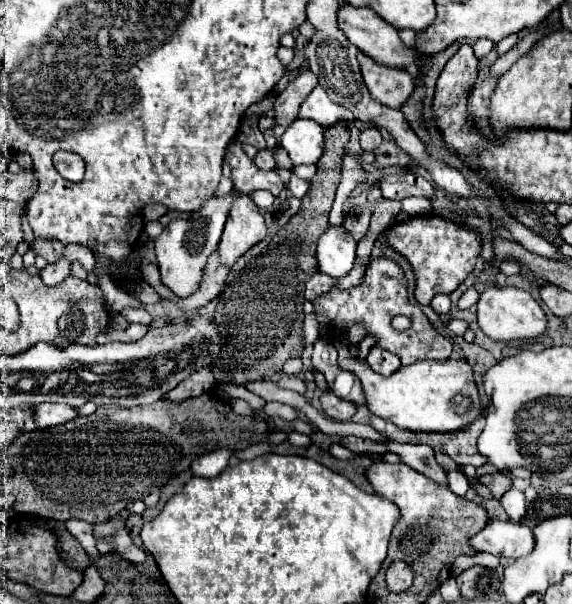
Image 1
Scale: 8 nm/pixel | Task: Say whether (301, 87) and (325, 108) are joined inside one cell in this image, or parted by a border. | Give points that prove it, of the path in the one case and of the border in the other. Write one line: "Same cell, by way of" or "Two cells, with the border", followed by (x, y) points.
Two cells, with the border (299, 117), (299, 111), (302, 102), (304, 102), (304, 100), (310, 95), (310, 92), (312, 92), (312, 90), (318, 85)

